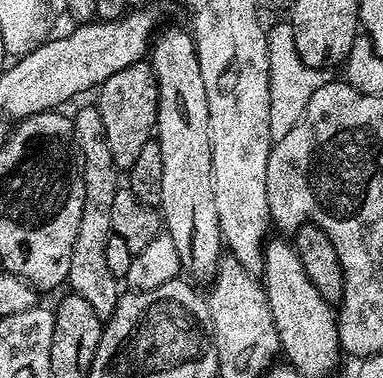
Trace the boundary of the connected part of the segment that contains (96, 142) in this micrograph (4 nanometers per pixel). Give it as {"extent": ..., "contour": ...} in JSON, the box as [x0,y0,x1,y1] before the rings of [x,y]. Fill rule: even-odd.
{"extent":[66,105,121,319],"contour":[[[93,105],[81,108],[77,115],[74,114],[73,123],[76,145],[83,164],[85,203],[82,204],[81,222],[69,263],[66,284],[71,285],[69,289],[72,294],[85,299],[93,307],[93,311],[99,318],[106,319],[113,315],[115,304],[121,296],[120,282],[113,275],[113,271],[109,271],[109,263],[106,262],[105,256],[105,246],[112,236],[113,198],[119,188],[119,182],[117,182],[119,170],[109,149],[98,108]]]}

